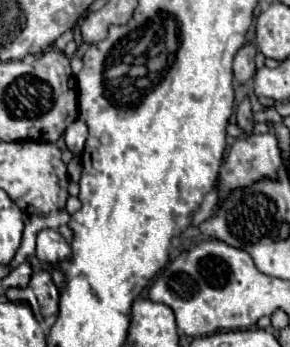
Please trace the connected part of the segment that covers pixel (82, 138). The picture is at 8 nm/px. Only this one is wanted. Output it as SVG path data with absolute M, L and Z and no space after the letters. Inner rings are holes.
M82 119L74 121L74 123L66 129L64 139L66 139L68 149L70 149L74 155L80 155L80 153L84 151L84 143L86 143L86 139L88 139L88 125L86 125Z

